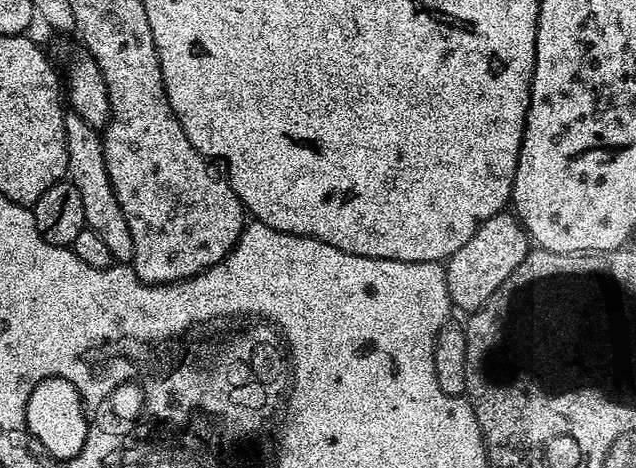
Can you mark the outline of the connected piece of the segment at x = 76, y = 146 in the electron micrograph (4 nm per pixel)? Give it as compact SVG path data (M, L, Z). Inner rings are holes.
M72 112L65 115L65 143L67 144L68 181L79 188L79 197L83 199L85 225L107 243L114 263L132 263L135 244L131 241L131 228L127 226L127 216L119 208L115 198L115 188L111 188L111 176L107 176L105 163L105 144L102 135L83 119Z

